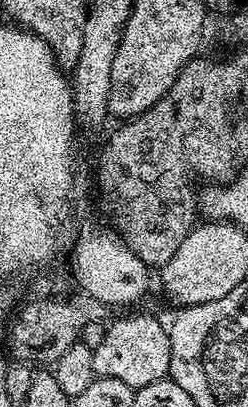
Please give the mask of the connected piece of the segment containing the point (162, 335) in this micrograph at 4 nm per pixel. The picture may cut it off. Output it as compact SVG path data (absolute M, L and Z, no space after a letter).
M123 316L120 320L112 319L107 324L107 333L101 346L93 350L93 370L96 376L121 378L128 386L135 389L149 386L149 382L168 379L171 371L171 333L166 323L162 324L155 316Z

